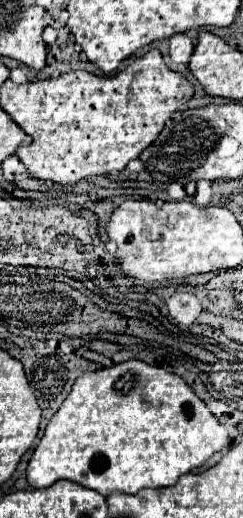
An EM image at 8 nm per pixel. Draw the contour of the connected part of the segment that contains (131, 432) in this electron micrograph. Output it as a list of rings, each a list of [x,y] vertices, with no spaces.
[[[129,359],[77,377],[29,459],[27,481],[35,489],[47,489],[59,479],[69,479],[105,497],[115,491],[169,487],[225,443],[227,429],[183,377]]]

